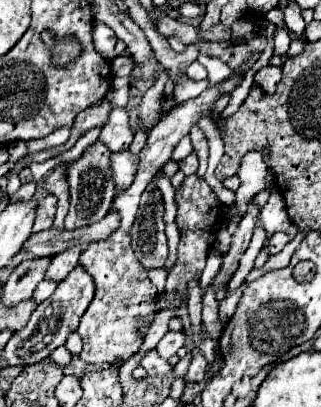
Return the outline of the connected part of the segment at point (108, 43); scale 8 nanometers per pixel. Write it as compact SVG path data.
M101 22L95 24L93 28L93 42L95 42L95 48L97 52L107 58L107 60L113 60L117 54L115 54L115 44L117 44L117 36L113 34L113 30Z

